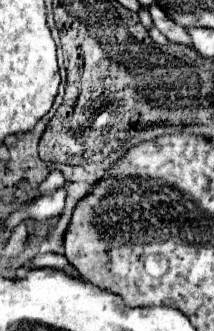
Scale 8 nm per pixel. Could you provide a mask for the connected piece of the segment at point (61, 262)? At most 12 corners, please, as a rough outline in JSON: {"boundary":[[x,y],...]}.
{"boundary":[[36,254],[28,268],[58,268],[74,278],[78,272],[60,254]]}

